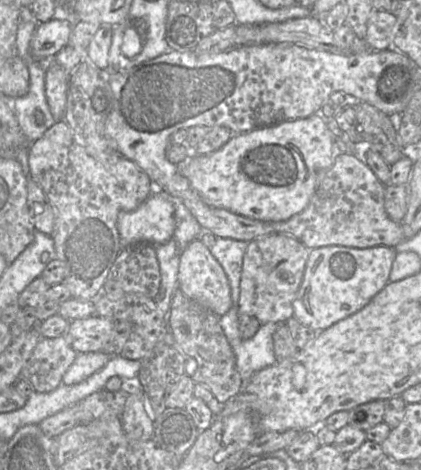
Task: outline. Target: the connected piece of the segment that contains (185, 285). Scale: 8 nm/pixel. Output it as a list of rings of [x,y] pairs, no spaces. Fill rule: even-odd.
[[[196,239],[188,244],[180,256],[178,287],[191,300],[222,316],[232,307],[231,288],[225,271],[210,250]]]

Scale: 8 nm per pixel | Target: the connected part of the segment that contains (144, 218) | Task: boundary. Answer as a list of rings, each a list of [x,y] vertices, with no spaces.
[[[161,190],[151,193],[137,209],[120,212],[117,228],[122,249],[137,243],[158,245],[169,241],[176,227],[174,199]]]

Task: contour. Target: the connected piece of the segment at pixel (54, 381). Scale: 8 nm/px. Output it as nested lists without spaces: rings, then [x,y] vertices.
[[[66,335],[42,338],[23,366],[18,379],[29,382],[35,392],[55,390],[62,384],[62,377],[78,353]]]

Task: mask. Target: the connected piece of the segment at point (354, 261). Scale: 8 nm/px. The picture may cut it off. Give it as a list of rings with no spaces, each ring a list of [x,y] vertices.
[[[325,246],[311,249],[302,283],[293,301],[293,316],[315,331],[323,331],[365,307],[388,283],[395,247],[351,248]]]

